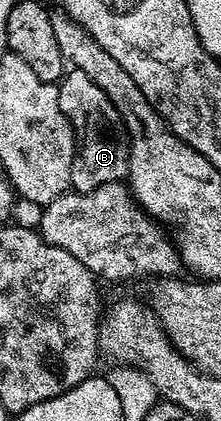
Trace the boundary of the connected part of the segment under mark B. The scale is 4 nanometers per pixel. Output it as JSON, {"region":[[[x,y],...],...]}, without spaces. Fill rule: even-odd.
{"region":[[[67,69],[57,83],[60,112],[74,129],[74,159],[72,160],[71,187],[77,193],[92,192],[102,184],[123,181],[129,175],[130,140],[120,120],[120,112],[112,108],[112,100],[84,76],[82,70]]]}

